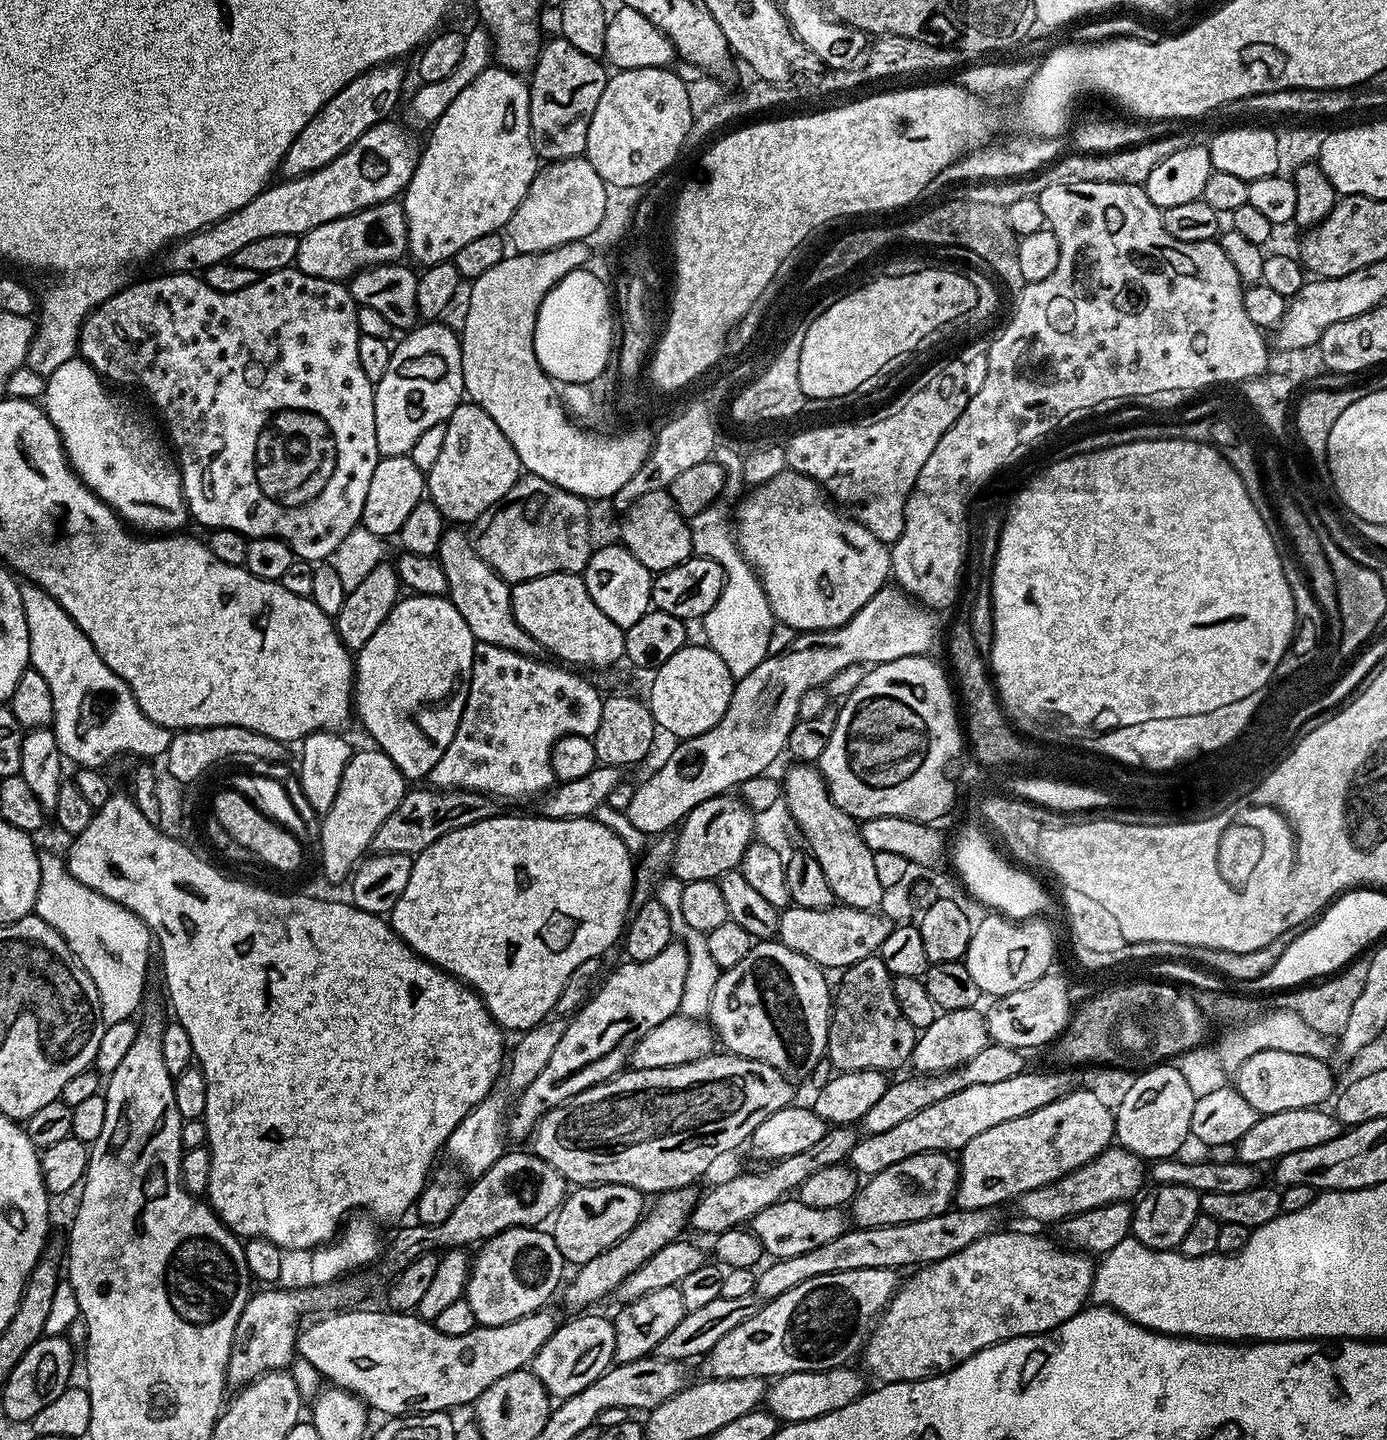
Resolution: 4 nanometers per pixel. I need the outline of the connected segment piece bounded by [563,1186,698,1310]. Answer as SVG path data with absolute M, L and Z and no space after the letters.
M693 1187L677 1188L674 1191L666 1191L661 1193L655 1200L656 1204L648 1211L645 1211L640 1223L635 1224L631 1232L626 1233L616 1245L607 1248L602 1254L598 1254L598 1258L590 1258L590 1262L579 1265L575 1269L576 1277L572 1281L567 1281L564 1292L564 1304L568 1308L578 1308L574 1310L584 1310L594 1304L598 1300L604 1299L607 1295L615 1293L616 1287L626 1278L630 1278L630 1274L634 1274L634 1270L638 1270L638 1266L642 1266L642 1262L646 1262L650 1258L654 1258L654 1254L658 1254L658 1250L662 1250L662 1246L671 1244L673 1240L681 1239L680 1232L689 1223L692 1210L696 1205L698 1194Z

